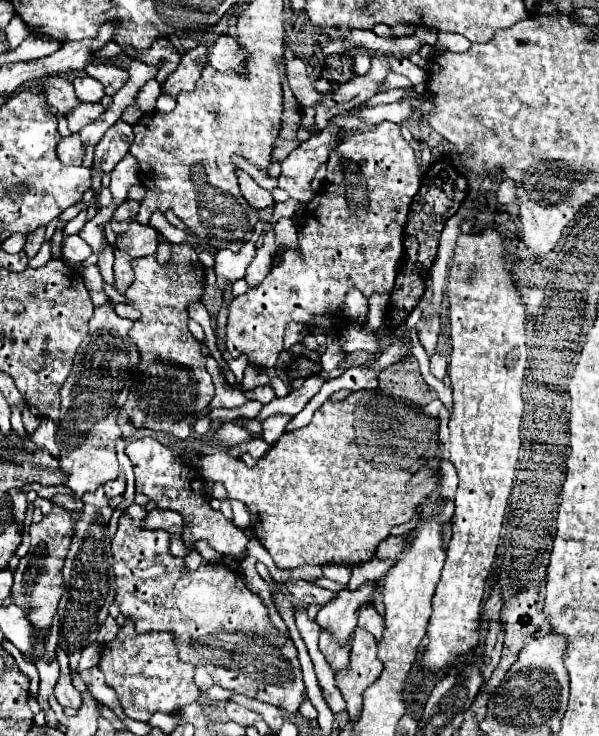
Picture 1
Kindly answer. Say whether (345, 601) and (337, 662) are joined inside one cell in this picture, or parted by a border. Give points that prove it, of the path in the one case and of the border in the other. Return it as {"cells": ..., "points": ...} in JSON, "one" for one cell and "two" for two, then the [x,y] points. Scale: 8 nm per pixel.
{"cells":"two","points":[[321,629],[327,630],[341,645],[349,643]]}

